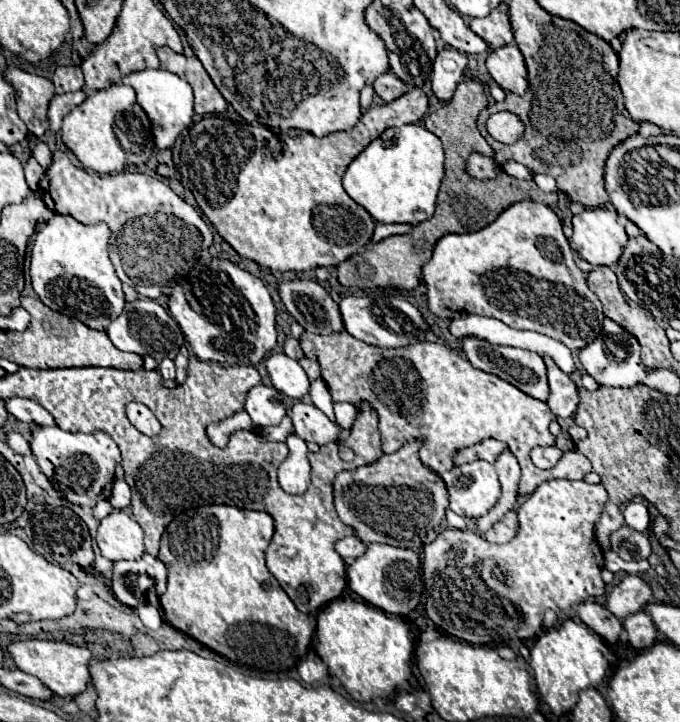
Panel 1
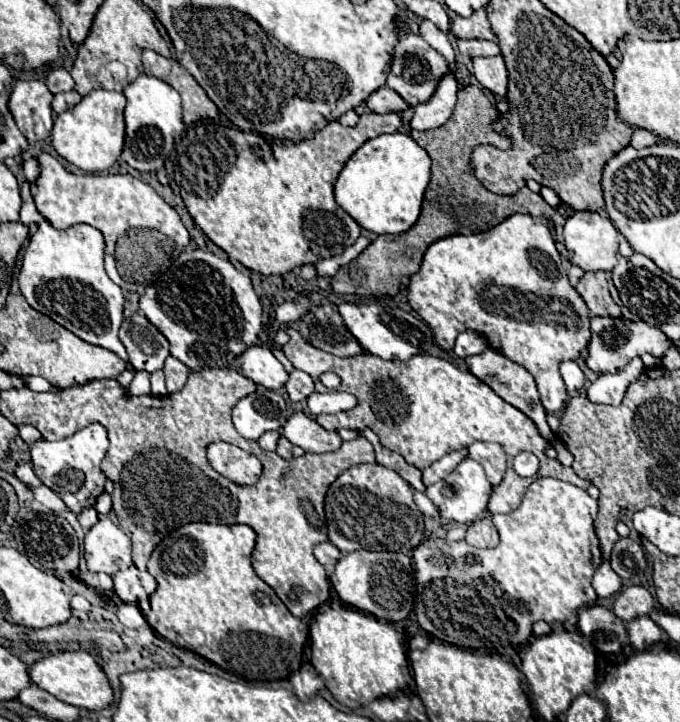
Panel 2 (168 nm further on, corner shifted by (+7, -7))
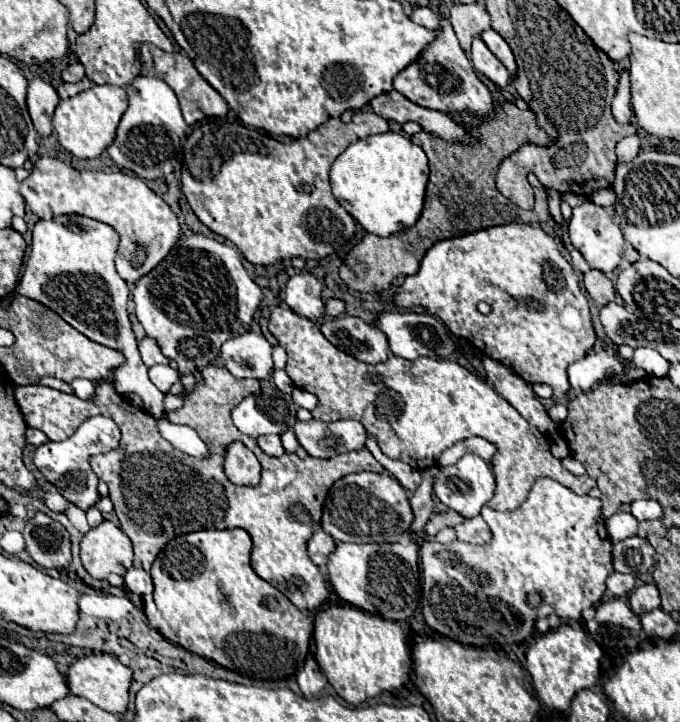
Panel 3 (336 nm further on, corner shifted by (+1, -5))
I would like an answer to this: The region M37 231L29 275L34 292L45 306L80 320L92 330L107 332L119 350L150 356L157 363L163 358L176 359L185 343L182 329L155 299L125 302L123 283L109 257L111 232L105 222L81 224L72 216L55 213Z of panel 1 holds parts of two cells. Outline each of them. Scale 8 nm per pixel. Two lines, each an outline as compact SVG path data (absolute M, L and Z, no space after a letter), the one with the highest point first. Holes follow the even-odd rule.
M55 213L37 231L29 267L37 297L51 310L76 318L92 330L107 332L109 324L120 316L127 304L123 283L109 257L108 225L105 222L81 224L72 216Z
M145 297L125 304L120 316L109 324L107 334L119 350L150 356L157 363L163 358L171 358L174 361L185 343L185 336L176 320L155 299Z

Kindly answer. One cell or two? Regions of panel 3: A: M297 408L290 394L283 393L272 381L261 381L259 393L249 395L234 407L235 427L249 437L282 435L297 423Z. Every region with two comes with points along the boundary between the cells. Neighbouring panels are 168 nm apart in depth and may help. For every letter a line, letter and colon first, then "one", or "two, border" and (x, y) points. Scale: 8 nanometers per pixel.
A: one

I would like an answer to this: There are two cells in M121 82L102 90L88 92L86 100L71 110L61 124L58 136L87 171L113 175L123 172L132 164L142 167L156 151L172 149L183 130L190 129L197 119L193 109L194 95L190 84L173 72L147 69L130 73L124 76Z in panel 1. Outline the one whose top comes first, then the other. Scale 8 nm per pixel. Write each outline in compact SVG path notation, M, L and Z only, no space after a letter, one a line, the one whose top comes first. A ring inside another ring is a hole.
M147 69L132 72L121 80L122 83L132 86L136 93L136 102L148 115L155 151L172 149L177 138L184 129L190 129L197 116L194 113L194 95L186 80L176 76L173 72L162 69Z
M124 83L88 92L86 100L65 116L58 136L84 169L97 174L113 175L132 164L142 167L156 153L148 115L136 102L134 88Z

